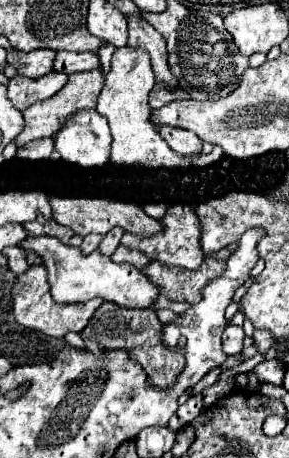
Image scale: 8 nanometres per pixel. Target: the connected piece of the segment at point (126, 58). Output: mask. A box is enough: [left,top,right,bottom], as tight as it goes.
[97,47,197,169]

